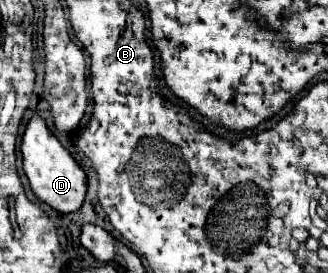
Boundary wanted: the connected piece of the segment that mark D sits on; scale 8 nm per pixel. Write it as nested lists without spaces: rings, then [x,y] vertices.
[[[35,113],[31,117],[23,135],[21,151],[23,151],[23,171],[29,179],[29,185],[35,197],[47,203],[57,213],[79,211],[87,193],[87,175],[77,165],[77,161],[69,155],[69,151],[51,135],[45,121],[41,119],[41,113]]]

